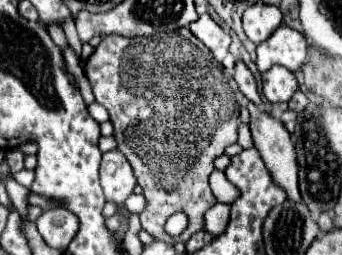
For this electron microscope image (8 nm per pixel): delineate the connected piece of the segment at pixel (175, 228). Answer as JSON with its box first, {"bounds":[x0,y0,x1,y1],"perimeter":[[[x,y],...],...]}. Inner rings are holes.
{"bounds":[166,213,182,235],"perimeter":[[[174,213],[166,221],[166,231],[168,231],[168,235],[180,235],[182,233],[182,213]]]}

